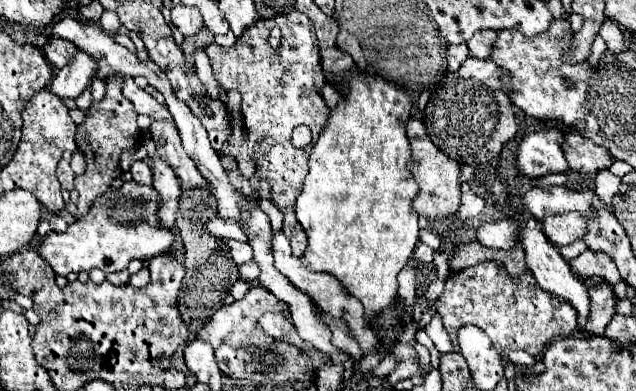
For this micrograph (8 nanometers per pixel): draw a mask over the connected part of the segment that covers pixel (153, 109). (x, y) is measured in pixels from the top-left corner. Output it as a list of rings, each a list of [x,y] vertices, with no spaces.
[[[114,74],[114,76],[124,82],[122,94],[134,104],[134,108],[136,108],[138,114],[148,114],[150,118],[156,118],[156,120],[170,118],[168,108],[162,106],[162,104],[158,104],[158,102],[156,102],[150,94],[146,94],[142,88],[138,88],[130,76],[126,76],[126,74]]]

